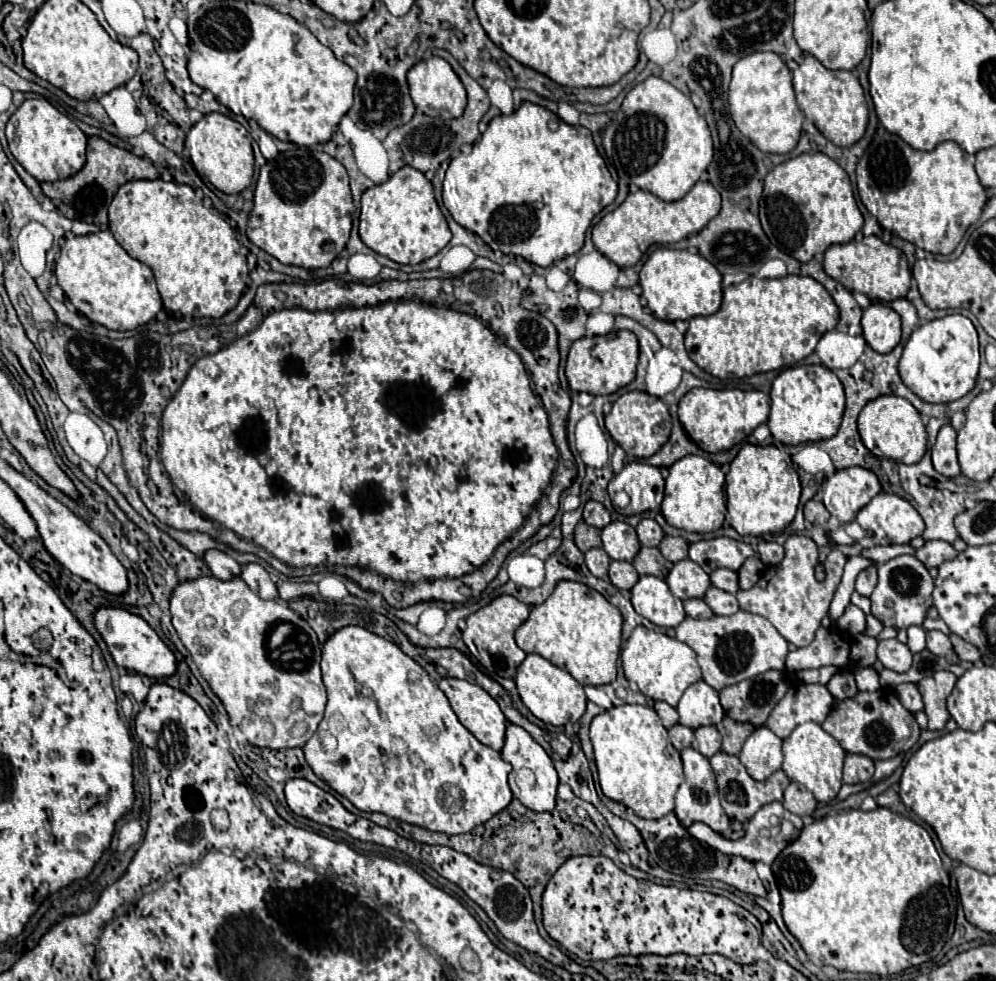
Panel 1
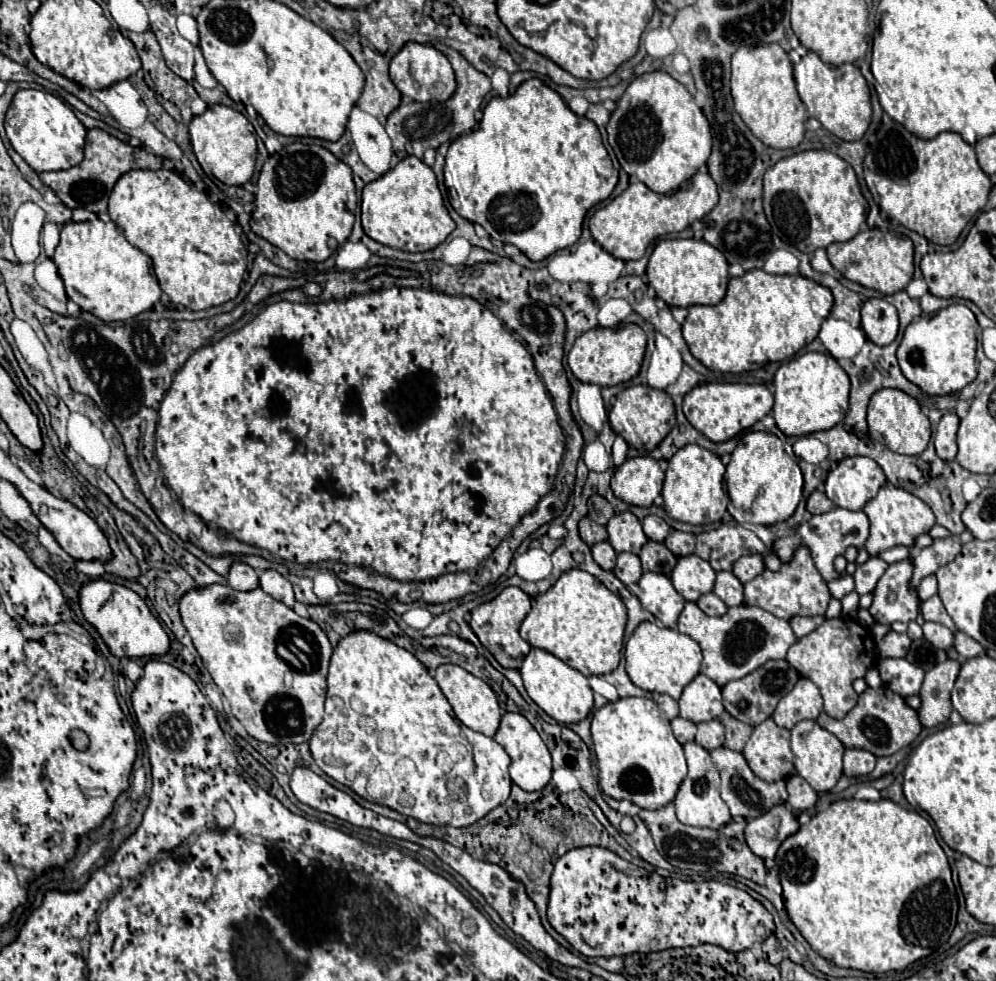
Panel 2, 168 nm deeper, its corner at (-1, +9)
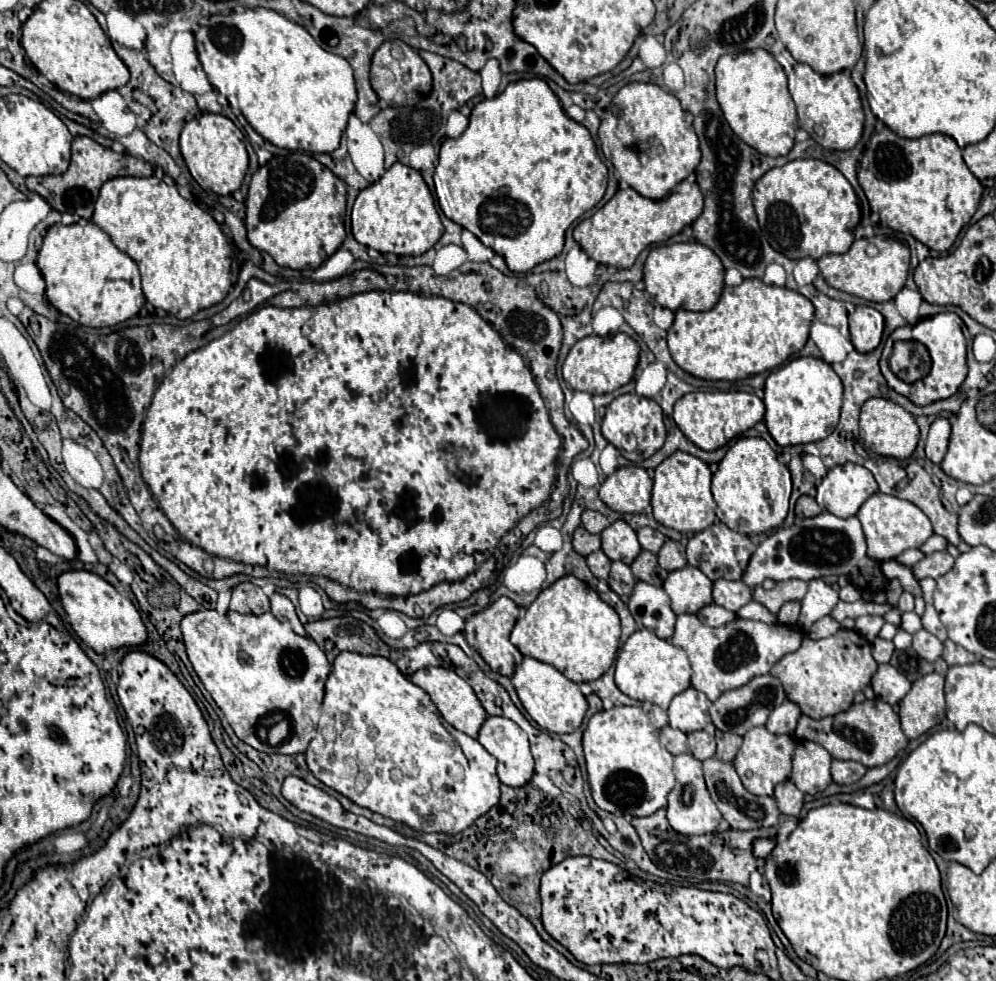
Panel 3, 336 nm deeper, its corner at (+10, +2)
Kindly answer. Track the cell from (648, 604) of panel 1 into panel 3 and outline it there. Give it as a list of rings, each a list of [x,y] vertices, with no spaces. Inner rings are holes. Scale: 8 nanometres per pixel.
[[[636,582],[634,594],[630,596],[628,608],[638,624],[652,630],[658,638],[672,638],[676,614],[670,608],[668,594],[648,582]]]

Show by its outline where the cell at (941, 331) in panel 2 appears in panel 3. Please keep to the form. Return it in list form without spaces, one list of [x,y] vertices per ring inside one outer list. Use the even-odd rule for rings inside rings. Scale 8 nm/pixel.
[[[942,312],[942,314],[932,316],[932,318],[924,318],[914,326],[906,324],[902,328],[896,328],[886,340],[886,346],[884,346],[884,352],[882,352],[882,358],[880,358],[880,370],[882,370],[888,386],[894,392],[906,396],[916,406],[928,406],[928,404],[932,404],[936,400],[944,400],[944,398],[950,398],[952,394],[956,394],[960,384],[966,378],[966,372],[968,372],[968,368],[966,368],[966,338],[962,334],[960,316],[954,314],[954,312]],[[896,340],[916,340],[916,342],[922,342],[928,348],[928,352],[932,356],[932,368],[930,368],[928,376],[924,376],[922,380],[916,380],[914,384],[906,384],[898,376],[892,374],[892,370],[888,366],[888,356],[890,356],[892,344]]]

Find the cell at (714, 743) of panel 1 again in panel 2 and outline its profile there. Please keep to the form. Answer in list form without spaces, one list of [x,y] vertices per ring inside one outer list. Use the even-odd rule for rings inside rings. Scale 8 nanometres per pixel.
[[[713,719],[713,721],[705,721],[705,723],[699,723],[697,725],[697,735],[695,735],[695,741],[705,747],[707,751],[713,751],[717,747],[723,745],[725,741],[725,735],[723,735],[723,725]]]

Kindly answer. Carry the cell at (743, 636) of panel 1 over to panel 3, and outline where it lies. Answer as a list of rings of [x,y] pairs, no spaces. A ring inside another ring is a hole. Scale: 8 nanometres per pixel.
[[[680,614],[672,644],[682,648],[690,658],[694,672],[692,686],[714,702],[720,694],[748,684],[754,676],[768,674],[782,656],[800,648],[804,636],[806,632],[798,624],[764,624],[736,618],[726,626],[710,628],[704,626],[694,614]]]

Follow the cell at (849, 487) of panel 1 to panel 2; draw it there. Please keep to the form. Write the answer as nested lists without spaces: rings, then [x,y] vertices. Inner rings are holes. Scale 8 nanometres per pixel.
[[[847,457],[829,471],[824,492],[837,507],[859,511],[885,483],[885,473],[873,459]]]

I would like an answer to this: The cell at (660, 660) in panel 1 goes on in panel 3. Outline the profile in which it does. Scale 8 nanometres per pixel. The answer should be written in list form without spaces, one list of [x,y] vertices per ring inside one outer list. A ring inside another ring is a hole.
[[[642,628],[634,632],[626,644],[618,652],[618,660],[615,662],[614,681],[620,690],[624,690],[626,696],[634,700],[648,700],[652,704],[658,704],[660,708],[668,710],[670,700],[686,690],[690,686],[690,660],[682,648],[676,648],[668,640],[658,638],[654,632]]]

